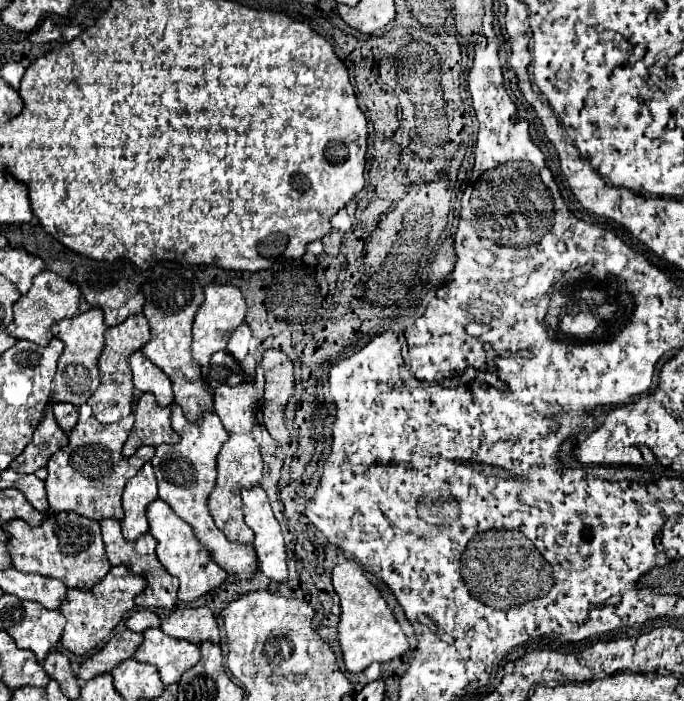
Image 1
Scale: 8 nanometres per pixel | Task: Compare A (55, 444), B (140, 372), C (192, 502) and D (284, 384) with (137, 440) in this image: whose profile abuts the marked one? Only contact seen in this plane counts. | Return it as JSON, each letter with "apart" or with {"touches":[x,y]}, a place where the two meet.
{"A":"apart","B":{"touches":[155,397]},"C":{"touches":[172,430]},"D":"apart"}

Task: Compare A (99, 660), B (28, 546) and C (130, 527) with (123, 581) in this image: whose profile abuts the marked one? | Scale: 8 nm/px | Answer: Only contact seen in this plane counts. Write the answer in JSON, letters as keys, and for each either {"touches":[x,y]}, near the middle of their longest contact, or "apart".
{"A":{"touches":[105,640]},"B":{"touches":[94,585]},"C":"apart"}

